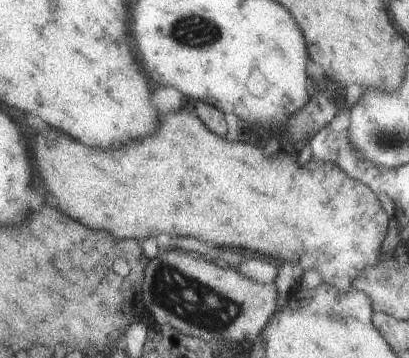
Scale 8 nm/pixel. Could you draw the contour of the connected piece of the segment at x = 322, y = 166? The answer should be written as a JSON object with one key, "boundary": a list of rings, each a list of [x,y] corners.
{"boundary":[[[186,104],[176,113],[160,113],[157,116],[157,124],[153,130],[152,137],[140,137],[134,141],[124,143],[118,149],[98,149],[98,147],[86,147],[78,143],[76,139],[68,137],[66,133],[60,133],[56,129],[46,129],[44,133],[36,133],[32,139],[30,147],[34,149],[32,153],[32,163],[44,183],[44,187],[52,193],[52,197],[58,201],[58,209],[64,211],[68,217],[80,221],[82,225],[90,229],[104,229],[110,231],[114,237],[132,237],[134,240],[143,241],[148,237],[156,238],[157,235],[166,234],[171,237],[190,237],[208,244],[213,243],[220,248],[240,247],[243,249],[268,255],[274,259],[282,259],[285,266],[290,269],[312,270],[314,269],[322,279],[324,284],[336,287],[339,291],[348,292],[351,287],[352,279],[364,266],[372,266],[377,263],[380,255],[381,241],[386,235],[389,216],[381,209],[377,195],[374,194],[364,183],[355,181],[346,176],[333,162],[320,162],[310,159],[305,165],[298,167],[296,155],[288,155],[281,152],[272,156],[266,156],[260,145],[244,143],[244,141],[228,142],[224,138],[217,137],[208,129],[201,125],[198,117],[194,114],[190,105]]]}

